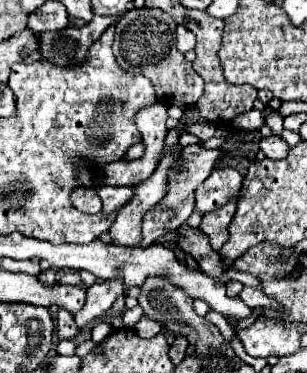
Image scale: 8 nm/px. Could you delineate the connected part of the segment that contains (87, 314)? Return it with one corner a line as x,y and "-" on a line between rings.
122,276
112,278
112,280
102,280
102,282
96,282
94,286
90,286
84,308
74,314
74,320
76,320
78,328
90,326
92,320
104,316
104,312
106,312
106,310
114,304
114,300
116,300
118,296
122,296
122,294
124,294

